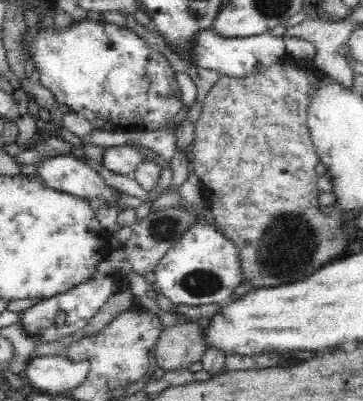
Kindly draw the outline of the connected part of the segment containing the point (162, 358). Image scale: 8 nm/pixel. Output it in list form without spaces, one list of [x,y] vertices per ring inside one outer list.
[[[178,316],[185,319],[185,324],[177,324],[163,330],[156,346],[154,347],[157,366],[162,368],[165,373],[175,372],[175,370],[185,370],[191,365],[202,361],[202,355],[208,350],[205,331],[197,324],[195,319],[186,319],[186,316]]]

